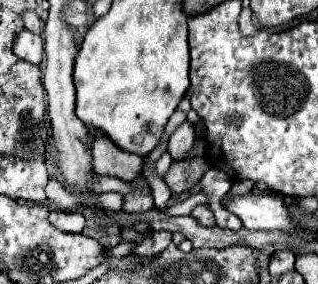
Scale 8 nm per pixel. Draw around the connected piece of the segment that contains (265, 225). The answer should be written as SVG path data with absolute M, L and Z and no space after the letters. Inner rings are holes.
M249 191L245 195L225 197L223 207L235 213L243 221L243 227L251 231L291 231L297 227L283 199L277 195L257 195Z

